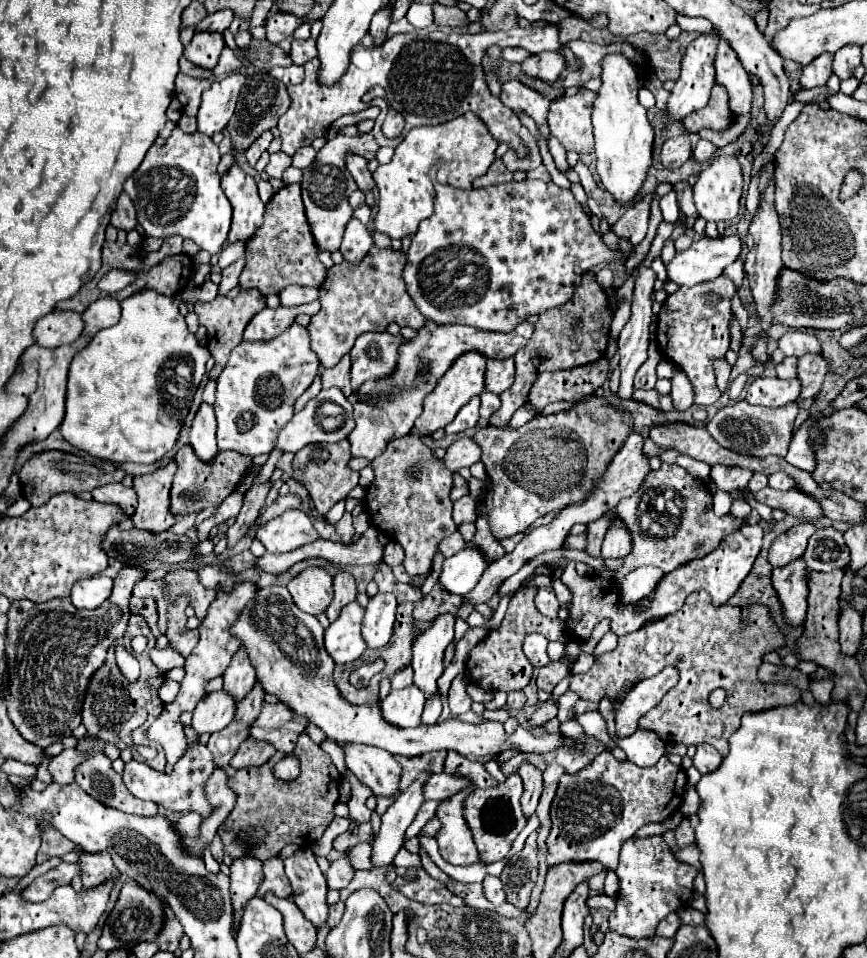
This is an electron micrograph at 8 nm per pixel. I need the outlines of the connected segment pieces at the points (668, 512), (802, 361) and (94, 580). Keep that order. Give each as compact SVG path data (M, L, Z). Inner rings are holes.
M662 465L658 471L652 471L640 489L620 501L616 507L618 515L624 519L632 533L634 549L624 559L622 569L614 570L615 578L622 580L630 571L642 565L660 567L664 573L670 573L678 565L684 565L696 557L704 557L706 553L714 551L716 545L736 529L740 529L740 521L734 521L730 515L716 517L706 507L712 505L712 495L708 485L694 479L686 469L680 465ZM702 543L702 549L696 551L694 547Z
M806 353L798 359L798 377L800 377L800 383L802 383L802 393L800 397L806 399L806 397L816 397L818 391L822 389L822 383L824 383L824 377L828 375L830 371L830 361L820 355L816 357L814 353Z
M94 575L78 581L72 587L72 603L78 609L96 609L100 607L112 593L112 579L104 575Z

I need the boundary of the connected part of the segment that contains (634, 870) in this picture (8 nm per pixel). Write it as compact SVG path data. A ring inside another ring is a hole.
M654 835L646 839L628 839L622 847L620 865L616 869L620 891L616 895L616 909L610 913L610 931L634 939L648 939L656 935L658 923L666 919L668 913L688 905L688 899L694 893L692 883L696 873L698 871L692 865L680 863L672 851L668 851L662 837Z

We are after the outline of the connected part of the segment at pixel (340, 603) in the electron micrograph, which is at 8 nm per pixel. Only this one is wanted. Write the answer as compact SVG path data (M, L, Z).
M340 571L334 575L334 599L330 607L326 609L326 615L330 621L334 621L340 613L340 609L356 599L356 581L348 571Z

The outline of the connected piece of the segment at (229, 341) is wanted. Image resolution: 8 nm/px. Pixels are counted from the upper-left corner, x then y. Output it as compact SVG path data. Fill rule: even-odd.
M242 289L232 301L228 297L216 297L210 303L196 303L194 311L200 319L200 325L204 325L208 329L208 349L212 353L212 357L216 359L216 369L208 373L210 379L218 379L218 375L222 373L222 369L226 367L228 355L230 351L242 343L242 333L244 327L248 325L248 321L266 307L266 297L258 291L258 289Z

